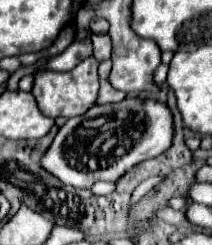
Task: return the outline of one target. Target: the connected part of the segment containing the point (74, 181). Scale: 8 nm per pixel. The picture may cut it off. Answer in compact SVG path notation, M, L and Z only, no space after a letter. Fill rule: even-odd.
M124 98L118 104L92 106L88 114L70 118L40 158L40 166L74 188L92 188L98 180L116 182L132 166L154 158L172 144L172 114L158 100Z

